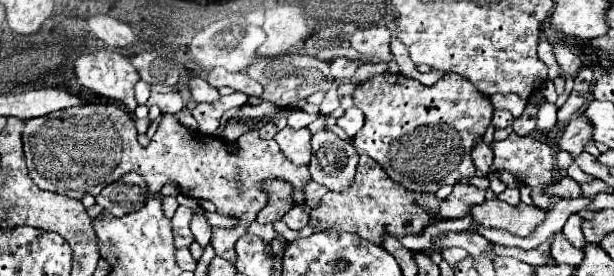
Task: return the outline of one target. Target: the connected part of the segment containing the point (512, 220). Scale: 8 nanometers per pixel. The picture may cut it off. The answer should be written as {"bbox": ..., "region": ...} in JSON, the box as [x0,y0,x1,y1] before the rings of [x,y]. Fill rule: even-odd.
{"bbox":[471,200,547,236],"region":[[[485,200],[479,206],[471,208],[473,214],[473,226],[483,224],[491,228],[505,228],[517,236],[529,236],[545,218],[547,210],[539,206],[509,206],[503,200]]]}

